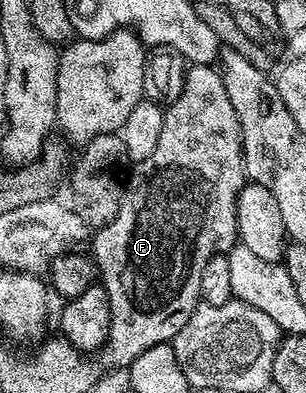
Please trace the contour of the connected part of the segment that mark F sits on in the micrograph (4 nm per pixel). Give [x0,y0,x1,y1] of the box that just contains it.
[91,65,247,366]

